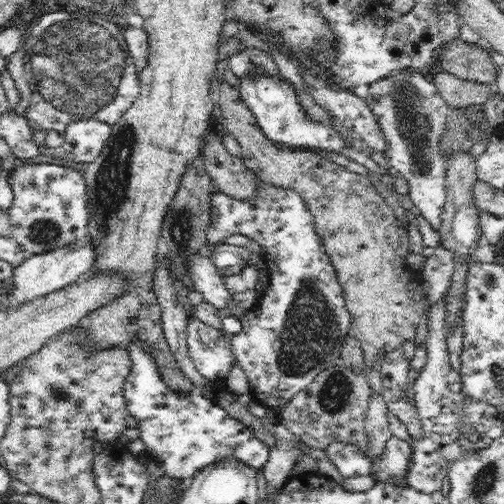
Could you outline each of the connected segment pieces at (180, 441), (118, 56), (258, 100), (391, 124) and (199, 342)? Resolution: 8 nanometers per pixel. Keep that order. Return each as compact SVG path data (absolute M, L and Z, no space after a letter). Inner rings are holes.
M134 338L127 348L131 359L131 372L126 378L123 386L123 397L125 405L130 415L138 422L140 438L144 442L146 454L163 466L165 474L174 478L182 478L184 483L194 478L194 474L208 464L226 460L226 458L236 458L240 462L251 466L254 469L263 468L268 462L269 448L252 431L239 420L230 416L216 401L208 399L202 392L194 394L174 394L168 389L166 383L161 378L158 366L152 353L143 345L139 338Z
M76 8L76 12L70 12L70 10L56 11L51 13L45 13L39 20L36 21L36 26L32 28L32 32L26 37L25 40L25 71L29 78L29 89L33 92L29 104L24 110L24 117L30 125L30 129L33 131L36 129L44 130L56 130L56 132L64 135L68 122L72 122L75 119L98 119L100 122L106 122L110 126L116 124L120 117L132 106L132 103L136 100L136 97L140 94L139 77L137 76L138 69L133 62L133 58L129 54L128 45L124 40L123 30L112 22L110 15L109 20L96 17L94 12L84 11L83 9Z
M248 74L240 78L237 86L242 100L256 117L260 130L264 131L268 139L288 147L318 149L322 153L326 150L336 153L342 152L350 146L332 128L332 125L318 122L307 117L297 98L295 87L285 79L269 74Z
M410 68L396 70L392 74L382 76L380 80L369 85L368 92L364 98L366 106L376 116L376 123L380 125L380 130L386 139L384 156L389 160L389 166L404 177L408 183L409 194L406 196L408 207L415 213L424 216L432 228L439 232L442 222L441 214L446 202L445 171L448 164L448 158L442 154L440 143L450 106L442 99L427 74Z
M195 317L187 319L189 358L211 383L226 382L235 356L230 347L232 335L209 326Z

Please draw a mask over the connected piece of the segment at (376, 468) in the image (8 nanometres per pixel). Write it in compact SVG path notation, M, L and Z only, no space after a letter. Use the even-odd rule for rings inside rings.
M396 436L388 440L382 456L374 459L370 468L370 474L376 479L378 486L381 483L389 484L392 478L398 478L402 474L406 475L408 470L406 461L409 458L411 446L411 440L403 441Z

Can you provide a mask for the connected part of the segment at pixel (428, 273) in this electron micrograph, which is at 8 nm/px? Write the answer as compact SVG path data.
M443 245L438 246L434 255L427 258L421 287L430 305L437 304L447 294L456 270L455 264L454 253Z

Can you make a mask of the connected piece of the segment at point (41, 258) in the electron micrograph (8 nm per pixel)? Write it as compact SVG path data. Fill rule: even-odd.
M92 239L84 243L75 243L55 249L53 252L39 253L24 260L14 269L12 285L14 290L10 296L15 305L24 305L26 302L36 301L56 290L70 287L75 281L89 274L96 264L96 251L92 246Z

